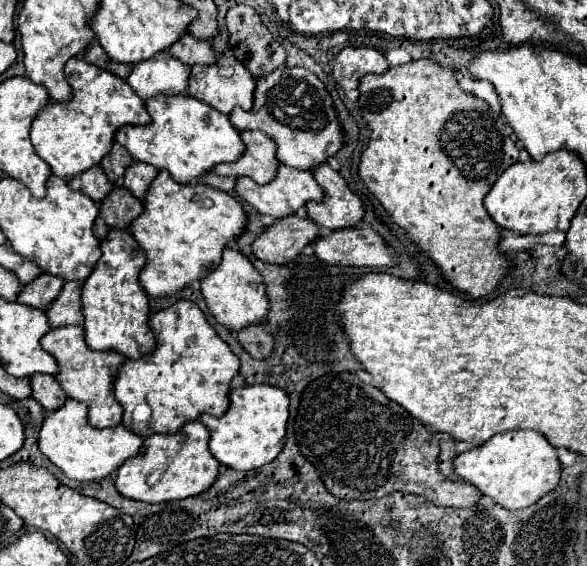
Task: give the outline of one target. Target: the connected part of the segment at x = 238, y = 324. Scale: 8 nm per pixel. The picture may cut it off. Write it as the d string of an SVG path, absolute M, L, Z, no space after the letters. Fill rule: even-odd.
M230 247L224 249L222 261L218 263L218 267L200 279L200 291L208 303L208 309L216 317L216 321L234 331L250 323L264 321L268 313L268 299L264 293L264 283L262 283L260 273L240 251L234 251Z

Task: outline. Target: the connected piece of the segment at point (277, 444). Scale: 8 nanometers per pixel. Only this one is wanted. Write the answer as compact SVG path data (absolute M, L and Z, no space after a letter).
M244 385L230 389L228 411L222 417L200 415L198 421L210 431L210 453L224 465L238 471L258 469L282 451L288 423L288 395L274 385Z

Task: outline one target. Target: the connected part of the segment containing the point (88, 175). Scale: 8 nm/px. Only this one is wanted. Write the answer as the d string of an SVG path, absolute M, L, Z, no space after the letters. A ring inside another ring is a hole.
M100 167L86 169L86 173L78 173L78 175L70 177L68 185L72 189L86 193L96 203L102 201L102 197L106 197L106 193L110 193L110 189L114 189L114 183L108 181L108 177L104 175L104 171Z

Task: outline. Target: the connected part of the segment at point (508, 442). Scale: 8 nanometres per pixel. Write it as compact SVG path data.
M508 431L494 435L480 447L472 447L454 457L454 473L466 483L476 485L484 495L506 509L522 509L538 501L544 493L552 491L560 479L560 461L556 449L534 431Z

